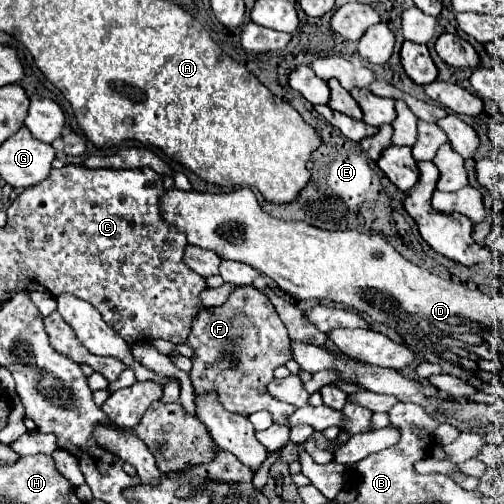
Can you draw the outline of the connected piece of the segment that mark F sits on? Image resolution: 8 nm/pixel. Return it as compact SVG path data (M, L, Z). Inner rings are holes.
M253 284L235 286L225 304L203 308L201 314L193 318L191 334L185 344L193 350L189 378L195 392L217 394L225 410L241 416L267 410L273 414L275 424L289 426L289 416L295 408L271 398L267 384L273 380L273 370L293 358L291 340L273 304L259 288Z

